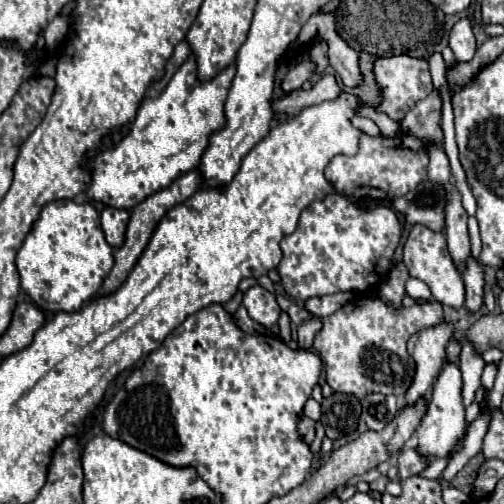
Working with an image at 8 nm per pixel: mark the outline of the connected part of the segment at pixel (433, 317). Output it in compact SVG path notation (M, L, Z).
M364 296L318 320L322 328L314 336L314 350L322 358L326 382L334 392L356 398L372 392L404 396L414 376L414 360L406 352L406 342L414 332L440 322L442 306L440 302L422 302L412 308L392 310L378 296Z

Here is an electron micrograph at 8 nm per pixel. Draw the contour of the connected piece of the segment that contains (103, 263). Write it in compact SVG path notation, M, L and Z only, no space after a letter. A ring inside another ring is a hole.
M54 200L44 206L16 256L20 286L46 312L76 312L100 292L114 264L112 254L100 228L100 214L90 202Z

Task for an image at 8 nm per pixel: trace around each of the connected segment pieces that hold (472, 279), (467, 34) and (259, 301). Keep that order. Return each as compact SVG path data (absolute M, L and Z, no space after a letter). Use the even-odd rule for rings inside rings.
M470 258L466 262L466 270L462 274L464 278L464 288L466 288L466 310L468 312L478 312L482 306L482 292L484 292L484 270L482 266Z
M462 18L454 24L449 34L448 46L454 52L456 60L460 60L460 62L472 60L472 56L476 52L476 40L474 40L472 24L468 18Z
M252 286L244 294L244 306L250 314L250 318L264 328L270 328L278 322L280 306L276 304L276 298L262 286Z

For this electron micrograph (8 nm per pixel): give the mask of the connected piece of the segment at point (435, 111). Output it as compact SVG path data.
M434 90L428 94L428 98L420 100L414 110L408 112L408 116L400 122L400 128L404 134L416 136L422 146L424 140L436 140L436 144L444 144L444 134L442 134L442 92Z

